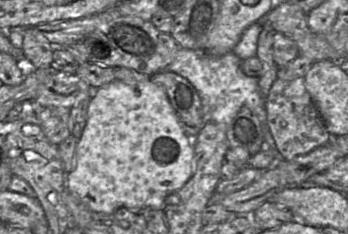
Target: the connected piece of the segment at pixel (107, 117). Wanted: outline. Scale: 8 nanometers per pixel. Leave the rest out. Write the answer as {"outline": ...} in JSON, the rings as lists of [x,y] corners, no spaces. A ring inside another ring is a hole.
{"outline":[[[148,77],[134,84],[114,80],[98,88],[93,98],[90,100],[87,109],[86,124],[75,148],[72,171],[66,174],[65,187],[70,192],[77,195],[92,211],[98,213],[110,214],[119,208],[144,211],[158,210],[162,207],[165,198],[180,190],[192,176],[195,152],[194,143],[195,138],[187,137],[181,129],[167,94],[162,87],[152,83]]]}

